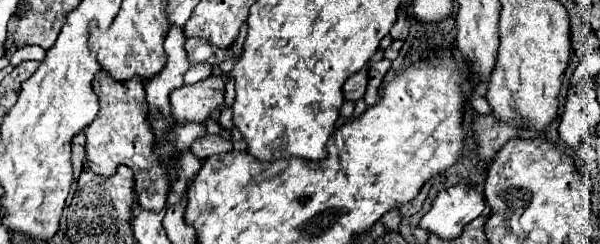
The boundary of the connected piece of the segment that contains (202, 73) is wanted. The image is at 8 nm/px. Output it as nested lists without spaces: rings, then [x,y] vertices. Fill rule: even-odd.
[[[196,64],[196,66],[192,66],[190,72],[188,72],[186,78],[184,78],[184,84],[196,84],[196,82],[208,78],[208,76],[212,74],[210,68],[212,68],[210,64]]]

